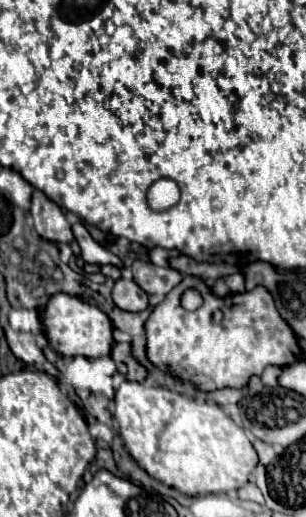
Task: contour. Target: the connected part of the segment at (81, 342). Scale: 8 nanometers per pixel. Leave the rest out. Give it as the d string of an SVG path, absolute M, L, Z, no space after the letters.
M57 293L49 299L43 313L43 329L49 339L49 345L65 357L75 357L75 355L103 357L103 355L109 355L113 347L111 319L99 307L89 305L79 297L73 297L67 293Z

